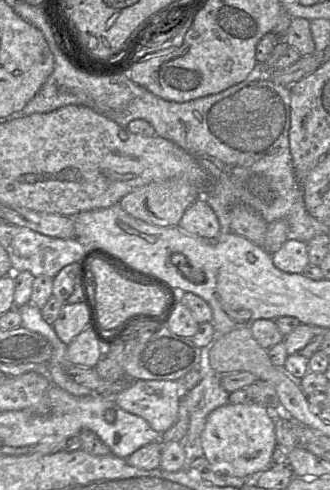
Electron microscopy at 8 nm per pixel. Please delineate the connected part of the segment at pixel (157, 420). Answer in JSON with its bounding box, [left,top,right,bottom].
[113,380,183,434]

